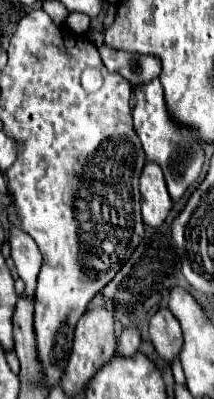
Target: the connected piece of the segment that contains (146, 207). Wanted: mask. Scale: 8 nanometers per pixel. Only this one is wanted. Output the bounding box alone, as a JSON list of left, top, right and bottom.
[139,162,173,226]

